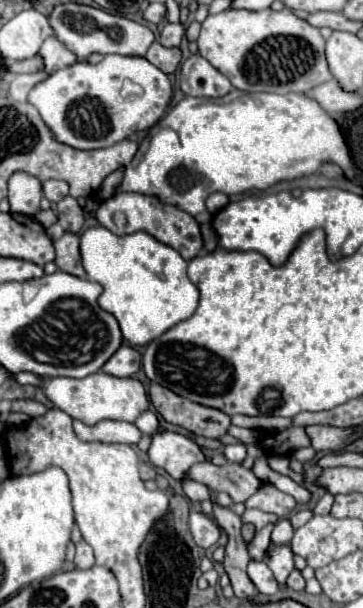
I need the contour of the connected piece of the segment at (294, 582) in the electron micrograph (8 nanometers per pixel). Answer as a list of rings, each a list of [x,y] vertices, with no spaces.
[[[294,569],[294,571],[288,575],[286,587],[288,587],[288,589],[294,589],[294,591],[304,591],[306,581],[304,581],[304,577],[302,577],[302,573],[300,573],[298,569]]]

